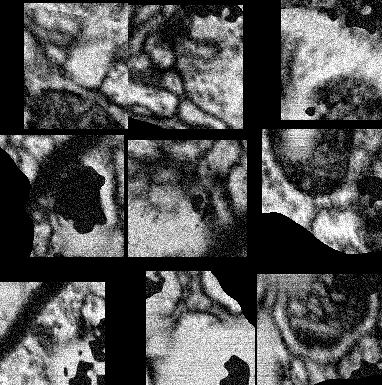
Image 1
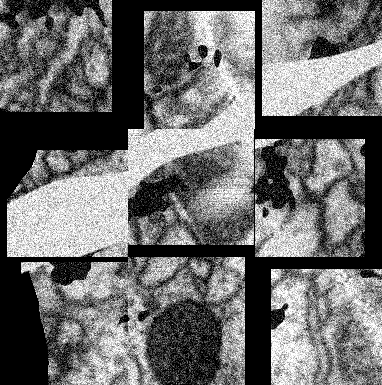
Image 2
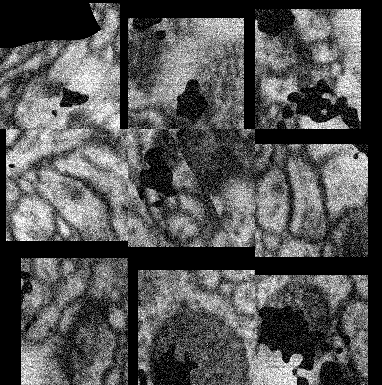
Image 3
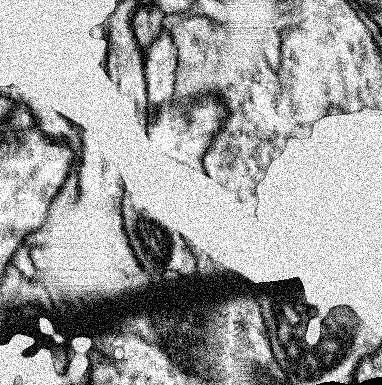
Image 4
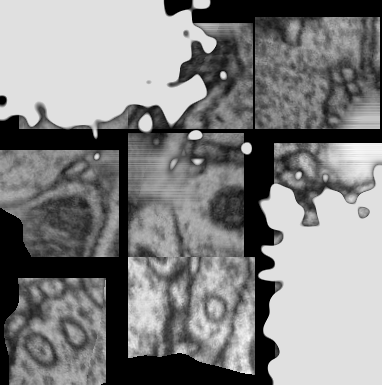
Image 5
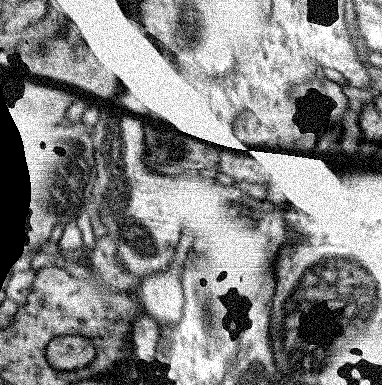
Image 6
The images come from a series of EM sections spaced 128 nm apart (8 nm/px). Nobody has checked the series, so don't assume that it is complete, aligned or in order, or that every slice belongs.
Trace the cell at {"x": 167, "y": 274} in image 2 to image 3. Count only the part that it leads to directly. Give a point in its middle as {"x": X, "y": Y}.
{"x": 182, "y": 228}

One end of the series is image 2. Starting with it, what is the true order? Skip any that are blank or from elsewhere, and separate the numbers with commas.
2, 3, 1, 4, 6, 5

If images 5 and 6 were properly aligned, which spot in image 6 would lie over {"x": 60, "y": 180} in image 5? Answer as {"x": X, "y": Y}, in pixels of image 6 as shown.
{"x": 75, "y": 116}

